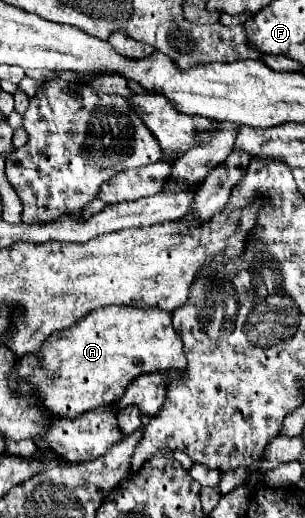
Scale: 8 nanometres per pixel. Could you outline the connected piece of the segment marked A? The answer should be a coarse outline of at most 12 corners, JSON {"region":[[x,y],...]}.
{"region":[[112,306],[16,366],[58,416],[188,366],[162,308]]}

